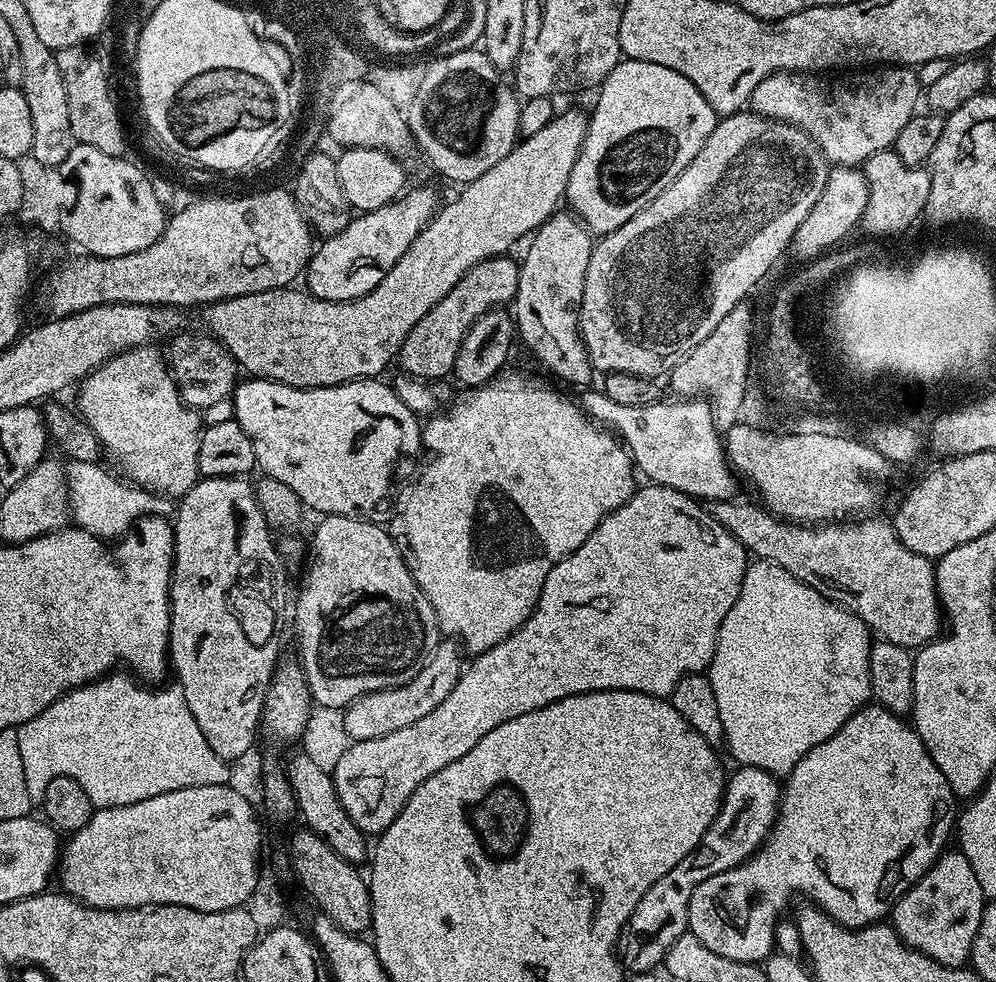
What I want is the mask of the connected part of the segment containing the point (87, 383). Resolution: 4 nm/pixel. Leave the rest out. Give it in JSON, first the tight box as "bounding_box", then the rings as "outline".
{"bounding_box":[76,344,202,498],"outline":[[[143,344],[140,348],[132,348],[129,352],[123,352],[117,356],[111,356],[101,368],[84,377],[79,381],[78,389],[80,388],[80,397],[77,398],[76,404],[79,417],[88,424],[90,430],[96,435],[97,442],[101,449],[117,464],[119,475],[125,481],[131,482],[135,487],[145,488],[148,492],[157,494],[167,494],[172,498],[179,498],[189,492],[196,484],[197,480],[201,479],[200,471],[198,470],[198,446],[200,445],[200,433],[202,431],[202,423],[200,424],[201,413],[195,408],[188,407],[180,398],[180,392],[176,388],[176,382],[172,379],[172,373],[169,365],[166,363],[166,356],[163,351],[159,352],[159,347],[151,344]]]}

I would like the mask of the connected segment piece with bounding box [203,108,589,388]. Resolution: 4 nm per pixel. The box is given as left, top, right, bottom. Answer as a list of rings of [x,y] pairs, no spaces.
[[[572,108],[569,112],[553,115],[552,121],[546,126],[542,126],[542,130],[538,130],[533,136],[524,136],[512,149],[510,154],[506,154],[506,158],[502,158],[502,162],[498,162],[498,166],[490,166],[490,170],[486,170],[486,174],[482,174],[474,182],[463,185],[459,189],[460,192],[456,198],[449,202],[448,205],[441,207],[436,215],[432,217],[432,221],[428,223],[424,229],[418,234],[418,238],[414,238],[414,242],[410,242],[410,250],[406,250],[406,254],[402,254],[402,258],[398,258],[398,262],[386,274],[386,278],[382,278],[382,282],[378,282],[378,286],[374,286],[374,290],[370,290],[364,296],[360,296],[357,300],[320,300],[317,296],[309,294],[307,291],[299,292],[296,286],[286,288],[275,288],[274,290],[262,290],[254,294],[246,294],[245,296],[235,296],[229,300],[220,300],[216,304],[209,304],[203,309],[204,324],[209,333],[219,340],[225,350],[235,358],[237,365],[241,369],[244,368],[245,373],[251,374],[256,378],[265,380],[277,380],[279,384],[289,384],[295,388],[325,388],[326,386],[334,386],[335,384],[344,384],[348,380],[362,380],[365,378],[376,378],[381,375],[380,371],[387,366],[388,363],[395,361],[400,355],[400,347],[406,338],[406,334],[410,334],[410,330],[414,330],[414,326],[418,326],[418,322],[431,310],[438,302],[442,302],[442,298],[446,298],[446,294],[450,294],[450,290],[454,290],[454,286],[458,286],[458,282],[468,271],[474,266],[478,266],[482,261],[489,260],[495,256],[503,256],[511,253],[512,247],[529,234],[535,233],[540,225],[545,224],[552,215],[557,211],[556,208],[565,199],[568,191],[568,179],[570,178],[570,170],[574,170],[574,162],[580,153],[582,142],[586,138],[586,130],[588,129],[589,113],[587,111],[579,112],[578,109]]]

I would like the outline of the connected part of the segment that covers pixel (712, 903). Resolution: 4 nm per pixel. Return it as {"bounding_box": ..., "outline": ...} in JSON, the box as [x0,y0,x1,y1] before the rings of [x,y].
{"bounding_box":[688,702,954,962],"outline":[[[872,702],[863,708],[859,708],[855,714],[826,742],[814,746],[801,758],[794,766],[794,770],[789,772],[782,784],[782,795],[780,798],[780,810],[776,817],[776,825],[772,827],[772,832],[760,846],[760,851],[751,860],[745,860],[737,868],[726,870],[722,874],[714,874],[714,878],[706,878],[688,903],[688,931],[693,932],[700,941],[714,954],[722,954],[722,958],[730,958],[738,962],[764,962],[774,952],[775,928],[782,919],[784,907],[792,900],[792,895],[797,892],[800,896],[809,896],[811,903],[820,908],[837,924],[844,925],[845,928],[864,928],[867,924],[874,924],[883,921],[885,917],[895,908],[908,889],[913,888],[930,870],[930,866],[940,857],[940,853],[945,851],[944,828],[940,823],[952,812],[954,797],[952,787],[946,782],[942,770],[934,766],[934,758],[926,750],[922,738],[916,733],[915,728],[907,719],[896,716],[893,712],[888,712],[881,708],[879,704]]]}

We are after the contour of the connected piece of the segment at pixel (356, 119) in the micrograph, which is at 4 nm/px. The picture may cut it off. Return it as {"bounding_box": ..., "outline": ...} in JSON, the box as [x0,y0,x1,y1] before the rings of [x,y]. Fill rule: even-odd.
{"bounding_box":[328,82,416,160],"outline":[[[348,82],[340,84],[340,88],[336,88],[334,98],[332,98],[330,116],[332,116],[330,118],[332,132],[328,138],[333,143],[337,143],[340,148],[382,149],[383,152],[390,153],[399,160],[407,160],[406,158],[416,152],[416,148],[410,143],[404,124],[400,122],[390,102],[380,92],[368,86],[356,86],[356,84],[348,86]],[[358,90],[360,92],[366,90],[366,94],[370,90],[370,96],[352,96]]]}

